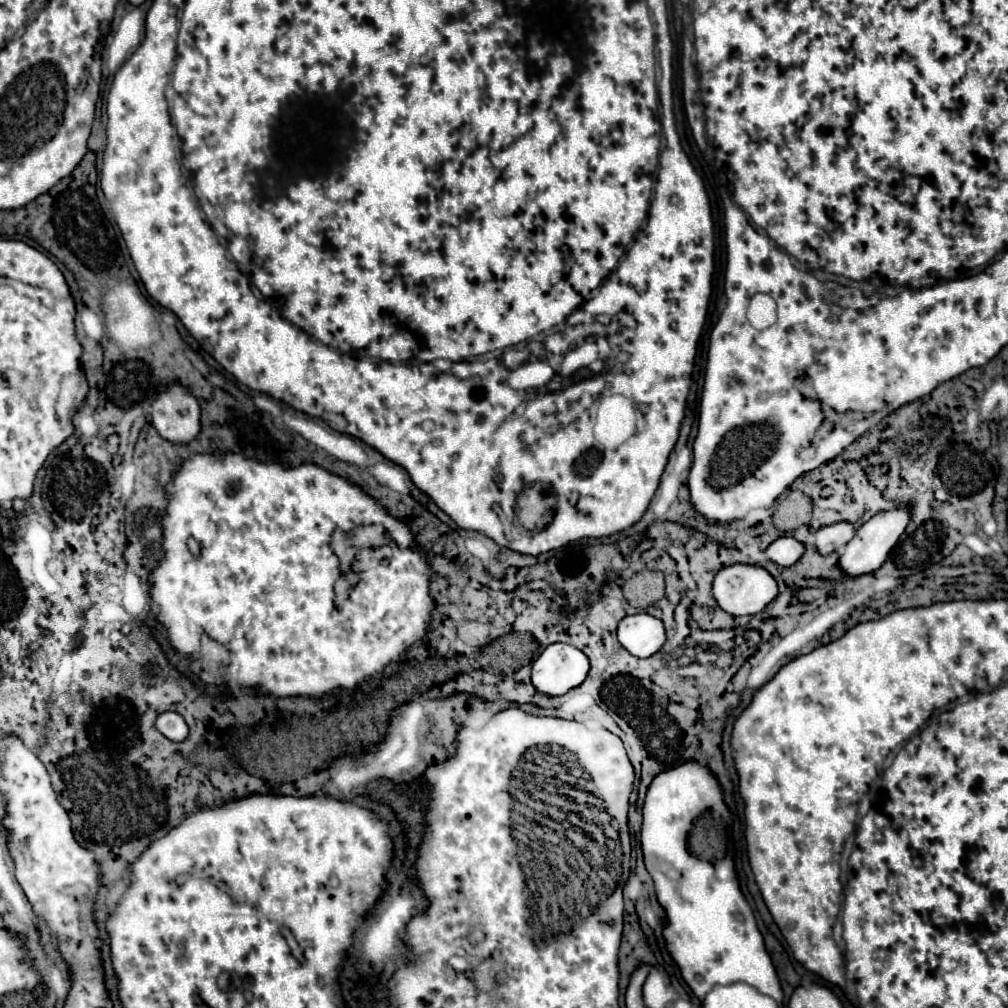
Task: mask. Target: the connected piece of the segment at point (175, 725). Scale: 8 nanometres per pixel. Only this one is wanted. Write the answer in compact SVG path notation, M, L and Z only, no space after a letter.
M167 711L167 713L161 713L155 727L171 741L183 741L189 733L187 729L187 723L185 719L179 715L179 713L173 713L173 711Z

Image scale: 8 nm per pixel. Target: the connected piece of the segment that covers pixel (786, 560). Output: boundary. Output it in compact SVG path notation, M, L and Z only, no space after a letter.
M779 537L775 539L769 547L767 547L767 557L771 561L775 561L781 567L789 567L793 563L799 561L799 557L805 553L805 545L801 541L797 541L795 537Z

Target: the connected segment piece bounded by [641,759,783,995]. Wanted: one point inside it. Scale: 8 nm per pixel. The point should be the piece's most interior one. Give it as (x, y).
(712, 934)

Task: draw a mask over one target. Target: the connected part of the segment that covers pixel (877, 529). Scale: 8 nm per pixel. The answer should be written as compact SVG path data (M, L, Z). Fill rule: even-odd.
M909 505L895 507L895 509L887 509L887 511L881 511L881 513L873 515L863 527L857 529L855 537L853 537L853 539L847 543L847 547L843 549L841 559L839 559L841 569L843 569L849 577L857 577L857 575L871 573L871 571L879 569L879 567L883 565L883 561L887 559L887 553L893 549L893 545L897 543L897 539L903 535L903 531L905 531L905 527L909 525L909 521L911 521Z

